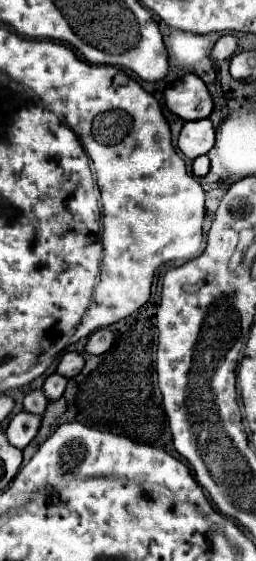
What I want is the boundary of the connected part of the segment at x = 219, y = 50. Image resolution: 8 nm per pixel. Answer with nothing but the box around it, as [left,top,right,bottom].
[212,35,236,61]

